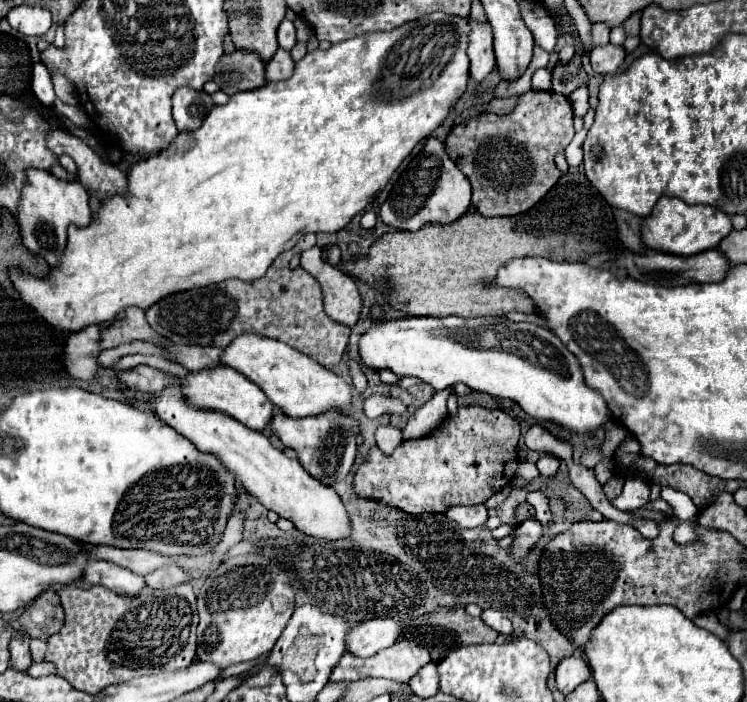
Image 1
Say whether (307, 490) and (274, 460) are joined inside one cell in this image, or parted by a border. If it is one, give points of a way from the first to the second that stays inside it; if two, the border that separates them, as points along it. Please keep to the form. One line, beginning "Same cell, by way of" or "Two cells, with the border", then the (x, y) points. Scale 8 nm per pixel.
Same cell, by way of (290, 485)

